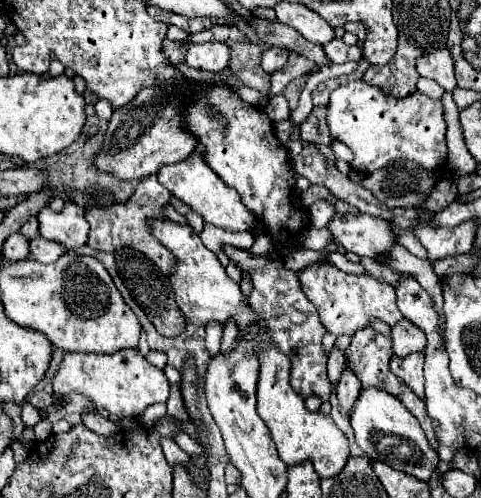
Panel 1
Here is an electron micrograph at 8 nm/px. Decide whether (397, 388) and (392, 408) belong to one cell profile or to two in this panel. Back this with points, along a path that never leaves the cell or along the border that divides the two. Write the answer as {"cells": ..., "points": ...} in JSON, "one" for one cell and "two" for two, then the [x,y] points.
{"cells":"two","points":[[361,390],[375,387],[376,389],[387,391],[396,399],[399,399],[407,407],[407,410],[420,422],[428,438],[428,443],[435,448]]}

